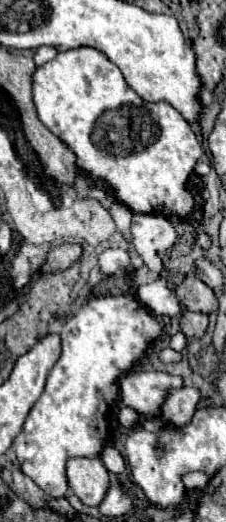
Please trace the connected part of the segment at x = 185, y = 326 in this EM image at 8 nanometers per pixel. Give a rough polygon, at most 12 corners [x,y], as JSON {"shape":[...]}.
{"shape":[[186,311],[182,333],[200,339],[208,329],[208,315]]}

